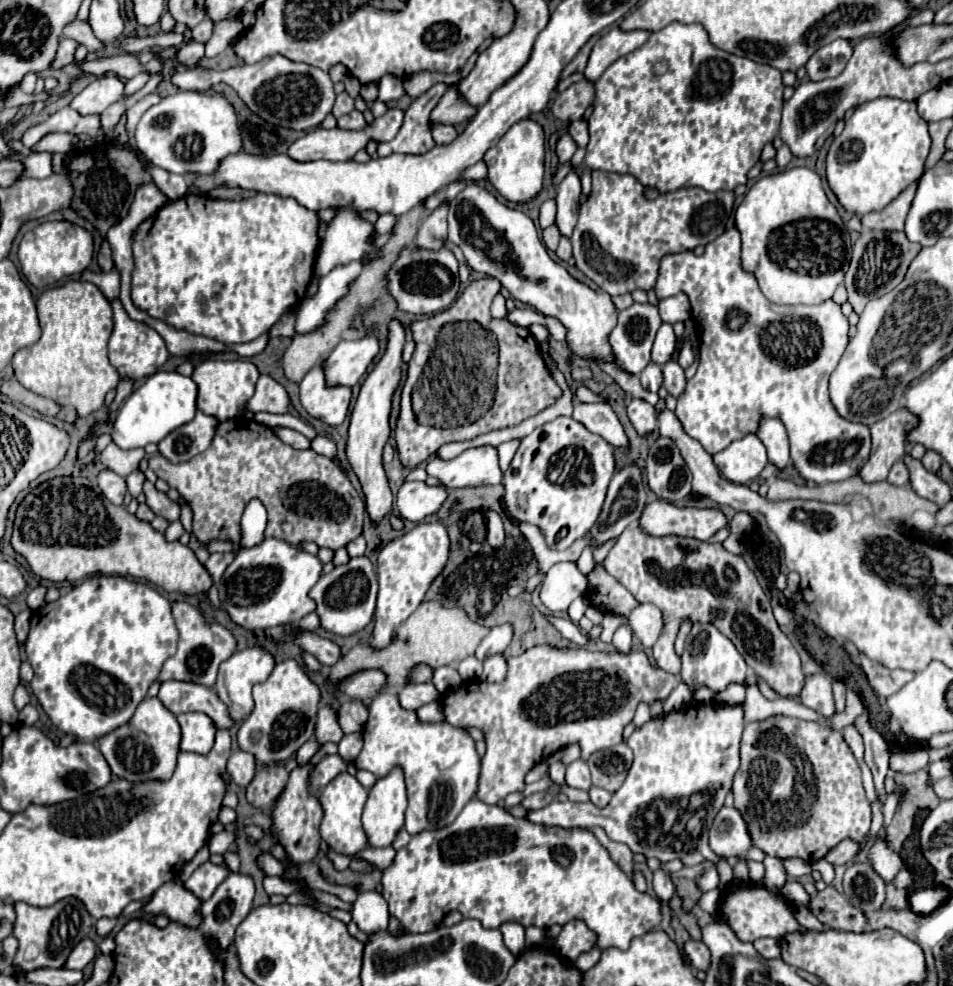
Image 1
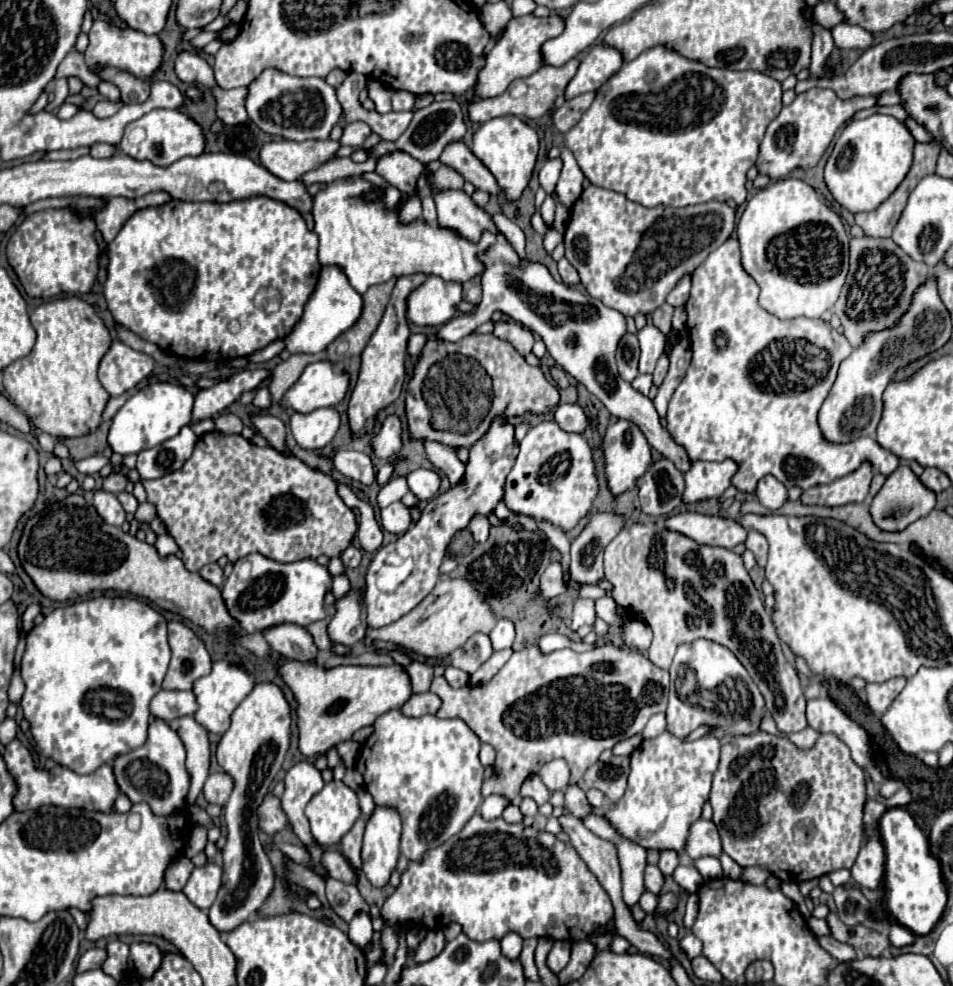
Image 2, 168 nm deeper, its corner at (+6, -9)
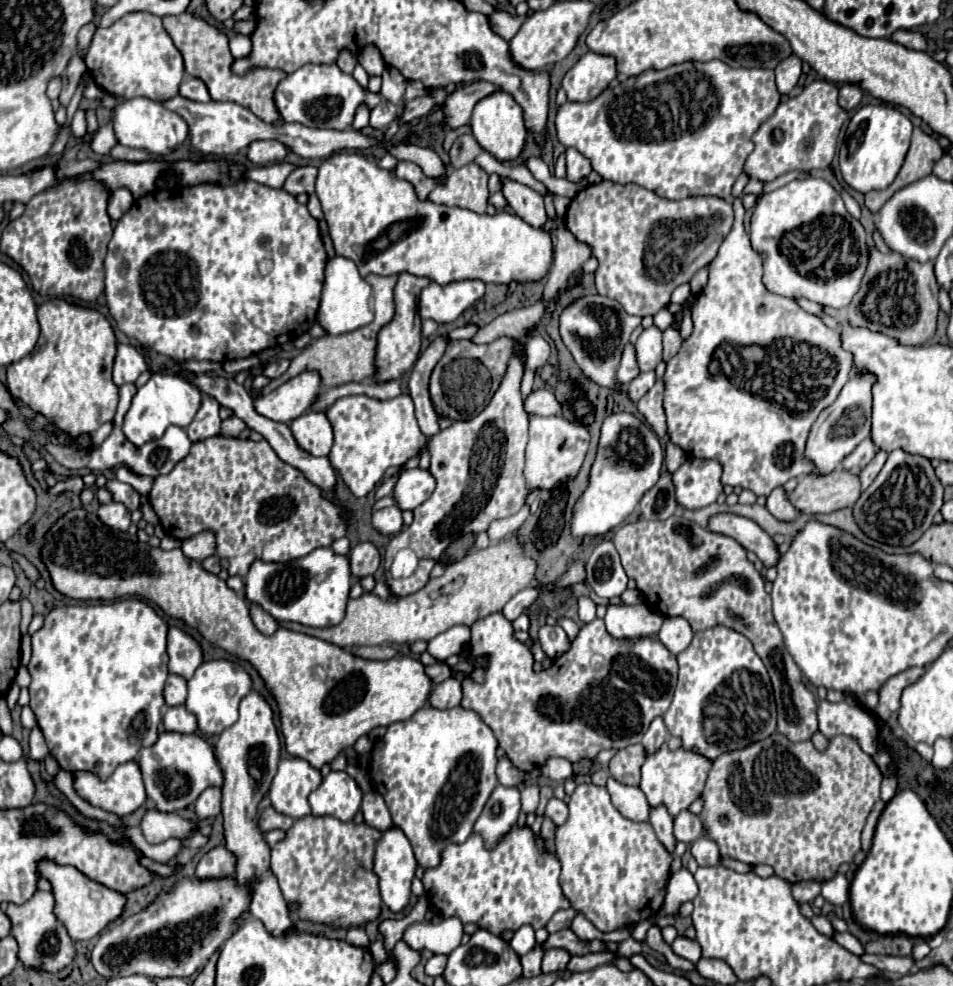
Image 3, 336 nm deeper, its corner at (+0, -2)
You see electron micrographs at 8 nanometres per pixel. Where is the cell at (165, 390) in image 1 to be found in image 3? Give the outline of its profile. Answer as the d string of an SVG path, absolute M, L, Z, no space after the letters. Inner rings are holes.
M152 374L152 378L138 388L130 410L124 416L124 434L134 446L142 446L150 440L158 440L168 426L186 428L200 408L202 394L190 382L172 374Z

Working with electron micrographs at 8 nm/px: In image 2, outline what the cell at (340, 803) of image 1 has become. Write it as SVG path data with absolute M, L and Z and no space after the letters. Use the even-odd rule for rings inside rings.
M342 781L326 783L306 807L312 835L322 847L338 845L360 815L356 793Z

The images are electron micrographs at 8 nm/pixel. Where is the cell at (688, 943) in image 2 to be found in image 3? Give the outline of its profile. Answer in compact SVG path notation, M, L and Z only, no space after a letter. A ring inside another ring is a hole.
M678 936L674 942L672 942L672 950L676 956L687 959L696 964L702 956L701 948L696 940L688 940L688 938L682 938Z

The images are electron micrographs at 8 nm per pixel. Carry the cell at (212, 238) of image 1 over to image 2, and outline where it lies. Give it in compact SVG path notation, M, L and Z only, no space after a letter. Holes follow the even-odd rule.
M252 197L252 199L244 199L244 201L230 201L230 203L186 203L186 201L172 199L160 207L142 209L142 211L134 213L124 223L124 227L120 229L116 239L108 245L108 257L110 257L110 263L108 263L108 279L104 283L104 297L106 297L112 317L120 325L130 329L132 333L140 335L142 339L156 343L164 353L170 353L170 355L176 355L182 359L192 359L192 361L226 361L226 359L248 357L254 351L266 347L270 341L286 337L292 331L292 327L296 325L296 321L302 317L304 303L312 295L316 281L318 281L318 273L320 273L316 233L312 233L306 227L302 215L296 209L290 209L286 203L274 201L270 197ZM260 289L278 291L280 305L276 311L264 311L264 309L260 309L260 305L256 305L254 297L258 295Z

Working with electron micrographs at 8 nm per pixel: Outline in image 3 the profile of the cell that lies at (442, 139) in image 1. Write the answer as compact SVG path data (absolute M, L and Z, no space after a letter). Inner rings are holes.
M502 178L502 192L508 200L508 206L524 220L528 222L530 226L534 228L542 228L546 224L546 210L544 210L544 200L538 192L530 190L528 186L524 184L518 184L518 182L512 182L512 180L506 180Z

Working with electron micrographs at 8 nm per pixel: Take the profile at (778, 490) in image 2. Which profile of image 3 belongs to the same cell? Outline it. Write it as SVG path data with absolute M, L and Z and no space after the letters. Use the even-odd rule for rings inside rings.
M784 488L772 490L766 502L766 508L776 520L782 520L782 522L794 522L798 518L798 510L788 502Z

